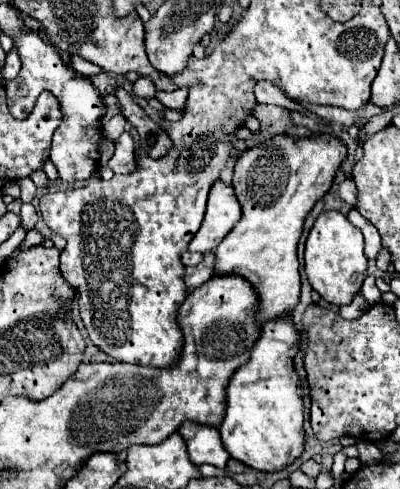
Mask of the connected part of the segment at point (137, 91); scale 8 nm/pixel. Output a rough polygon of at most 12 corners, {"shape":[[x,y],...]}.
{"shape":[[138,78],[132,94],[150,100],[156,88],[148,78]]}

